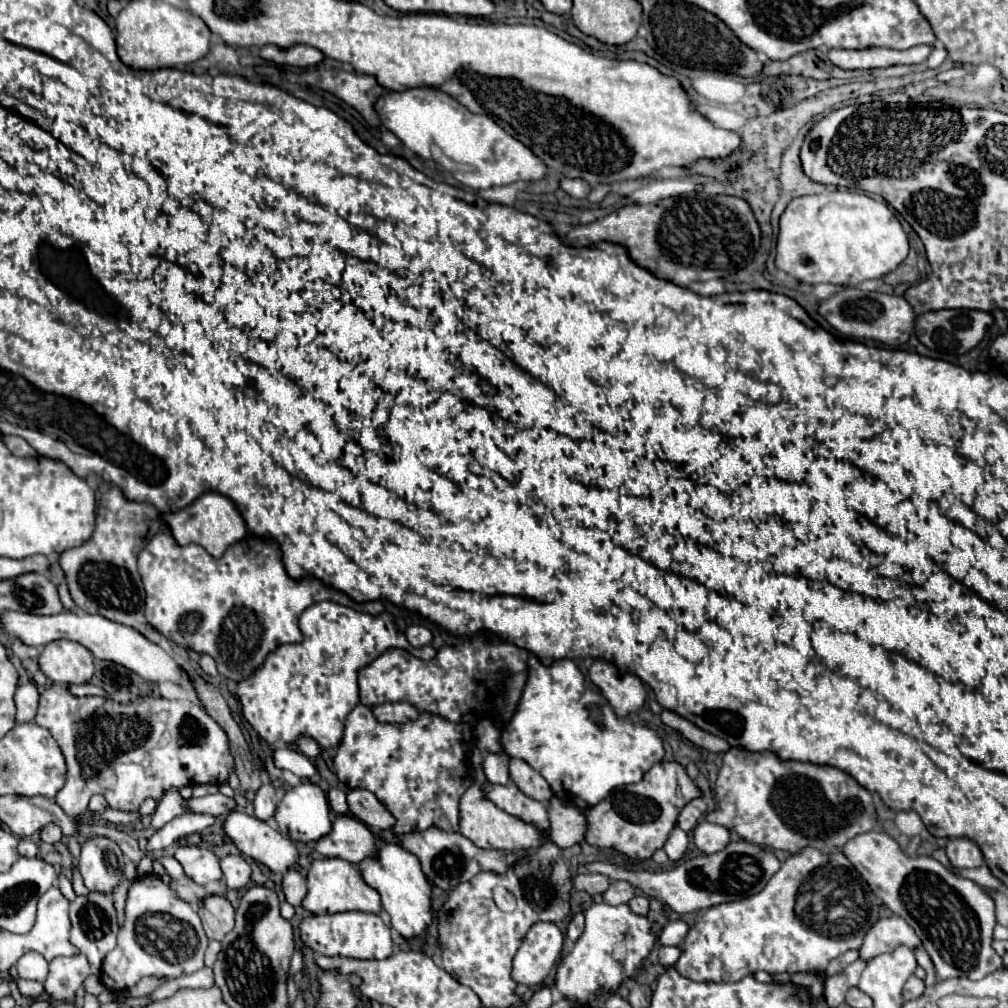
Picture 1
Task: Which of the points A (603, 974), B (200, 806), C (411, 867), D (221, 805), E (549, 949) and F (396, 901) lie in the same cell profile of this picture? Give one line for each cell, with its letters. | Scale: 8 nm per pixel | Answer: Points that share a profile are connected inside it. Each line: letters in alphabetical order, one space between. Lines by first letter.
A
B D
C F
E

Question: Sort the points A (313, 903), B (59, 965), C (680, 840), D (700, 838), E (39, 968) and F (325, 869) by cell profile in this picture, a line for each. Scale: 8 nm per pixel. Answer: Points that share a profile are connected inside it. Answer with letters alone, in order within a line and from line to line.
A F
B
C
D
E

